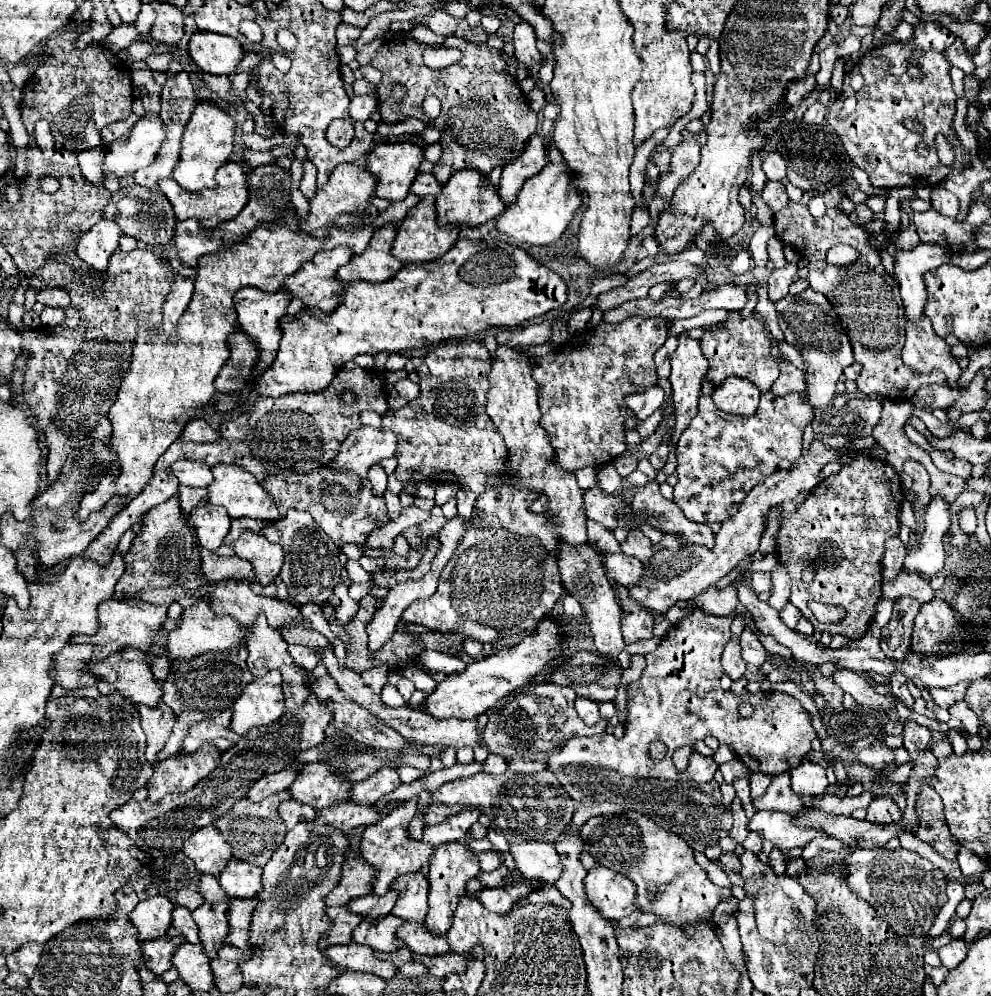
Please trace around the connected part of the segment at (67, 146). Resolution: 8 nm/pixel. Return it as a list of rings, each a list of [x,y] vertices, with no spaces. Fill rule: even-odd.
[[[76,33],[70,37],[54,37],[46,43],[42,63],[22,89],[22,121],[32,135],[34,123],[46,119],[54,137],[54,149],[78,153],[91,145],[102,145],[98,129],[114,123],[132,111],[130,69],[108,47],[90,43],[86,49],[74,47]],[[99,137],[99,141],[95,141]]]

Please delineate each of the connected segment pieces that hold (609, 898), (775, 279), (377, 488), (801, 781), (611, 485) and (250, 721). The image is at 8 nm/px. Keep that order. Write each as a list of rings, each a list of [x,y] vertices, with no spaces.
[[[602,865],[590,869],[584,879],[584,889],[588,901],[608,921],[628,917],[636,911],[636,885],[626,875],[620,875],[612,869],[606,869]]]
[[[788,263],[784,269],[774,269],[770,279],[768,279],[768,295],[770,301],[778,301],[782,297],[788,295],[788,287],[792,285],[794,277],[796,277],[796,265]]]
[[[374,463],[370,469],[368,469],[368,479],[372,483],[372,491],[376,495],[382,495],[386,491],[386,479],[388,475],[384,473],[384,469],[380,467],[380,463]]]
[[[810,761],[800,763],[800,767],[790,771],[792,777],[792,789],[796,791],[796,795],[820,795],[824,793],[824,789],[828,787],[828,779],[826,779],[826,771]]]
[[[606,463],[606,465],[598,467],[596,475],[598,475],[598,487],[600,487],[606,495],[616,495],[618,489],[622,487],[622,479],[620,479],[620,475],[616,473],[616,469],[614,469],[612,463]]]
[[[270,671],[268,675],[248,683],[232,709],[234,715],[230,727],[236,735],[244,735],[252,727],[262,727],[280,719],[284,713],[282,675]]]

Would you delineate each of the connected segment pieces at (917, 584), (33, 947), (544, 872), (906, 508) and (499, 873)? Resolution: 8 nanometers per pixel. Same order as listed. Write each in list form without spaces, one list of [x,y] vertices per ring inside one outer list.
[[[902,567],[894,581],[882,583],[882,599],[896,601],[898,597],[904,597],[904,595],[914,597],[920,603],[928,603],[928,601],[934,599],[934,591],[928,585],[928,581],[922,579],[920,575],[906,575],[906,571]]]
[[[26,943],[22,945],[16,953],[8,955],[6,959],[6,967],[10,971],[18,971],[22,975],[26,975],[28,979],[32,977],[38,961],[40,961],[40,953],[42,953],[42,945],[40,943]]]
[[[518,843],[510,845],[510,855],[514,857],[516,869],[522,877],[540,877],[546,883],[554,883],[558,875],[558,855],[550,843]]]
[[[904,501],[899,511],[899,519],[902,524],[914,530],[916,529],[917,523],[914,510],[911,507],[912,505],[910,502]]]
[[[502,865],[502,867],[498,867],[498,869],[492,871],[492,873],[480,871],[480,873],[476,875],[476,879],[478,879],[484,887],[504,887],[506,875],[508,875],[508,869]]]

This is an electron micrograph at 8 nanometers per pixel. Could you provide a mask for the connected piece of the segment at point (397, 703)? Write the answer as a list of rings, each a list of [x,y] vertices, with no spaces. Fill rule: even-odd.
[[[386,683],[384,689],[382,689],[382,701],[384,701],[388,707],[404,707],[404,705],[406,705],[404,697],[402,697],[402,695],[398,693],[398,689],[396,689],[394,685],[390,685],[390,683]]]

